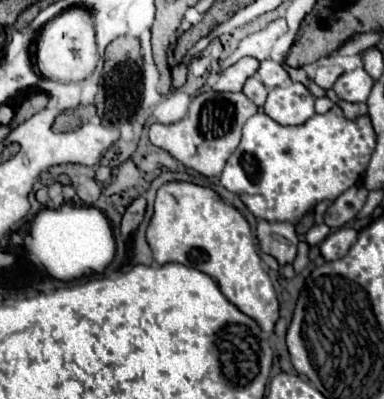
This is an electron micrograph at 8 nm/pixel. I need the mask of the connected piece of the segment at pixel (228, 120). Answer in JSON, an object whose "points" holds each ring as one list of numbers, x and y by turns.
{"points":[[204,92,196,96,190,104,186,118,174,124,152,124,150,126,150,142,166,152,170,152,178,162,186,168,196,170,198,174,212,178,218,176,228,160,228,156,240,144,240,132,244,122,254,116,258,108,252,100,248,100,242,92]]}

